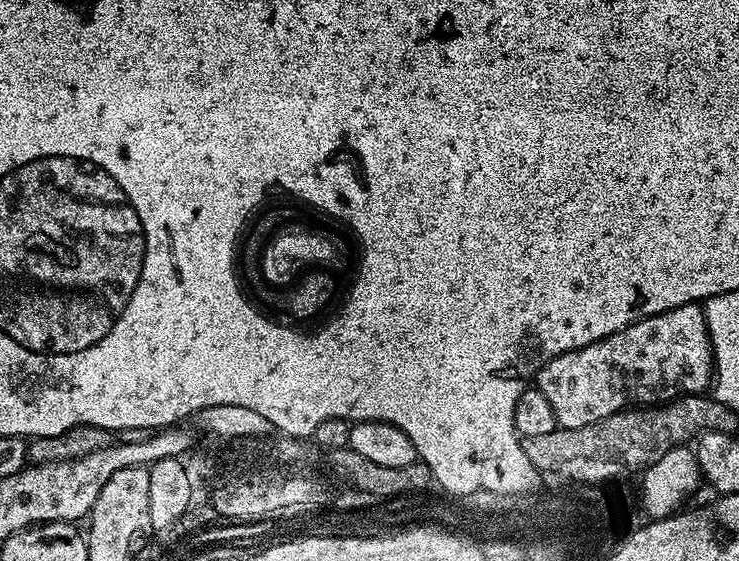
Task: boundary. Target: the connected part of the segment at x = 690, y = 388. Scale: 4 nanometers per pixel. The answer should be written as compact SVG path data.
M687 304L657 316L647 316L626 326L626 330L618 330L598 342L590 342L590 346L556 356L536 373L534 384L542 390L542 394L546 394L559 427L581 428L633 406L655 406L674 400L681 394L707 393L713 380L712 343L704 309L700 304Z

